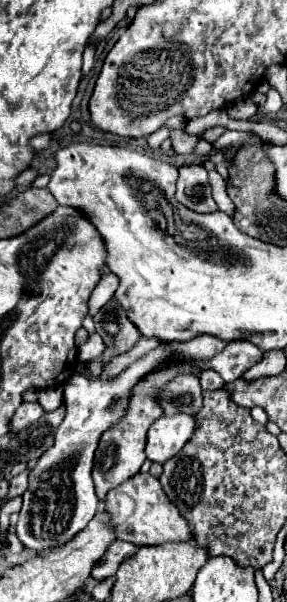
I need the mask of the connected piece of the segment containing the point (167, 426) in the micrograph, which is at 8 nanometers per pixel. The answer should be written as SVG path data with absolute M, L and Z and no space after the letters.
M174 414L158 418L150 430L146 440L146 458L152 462L164 464L168 458L176 456L182 446L190 440L194 432L194 416L190 414Z

